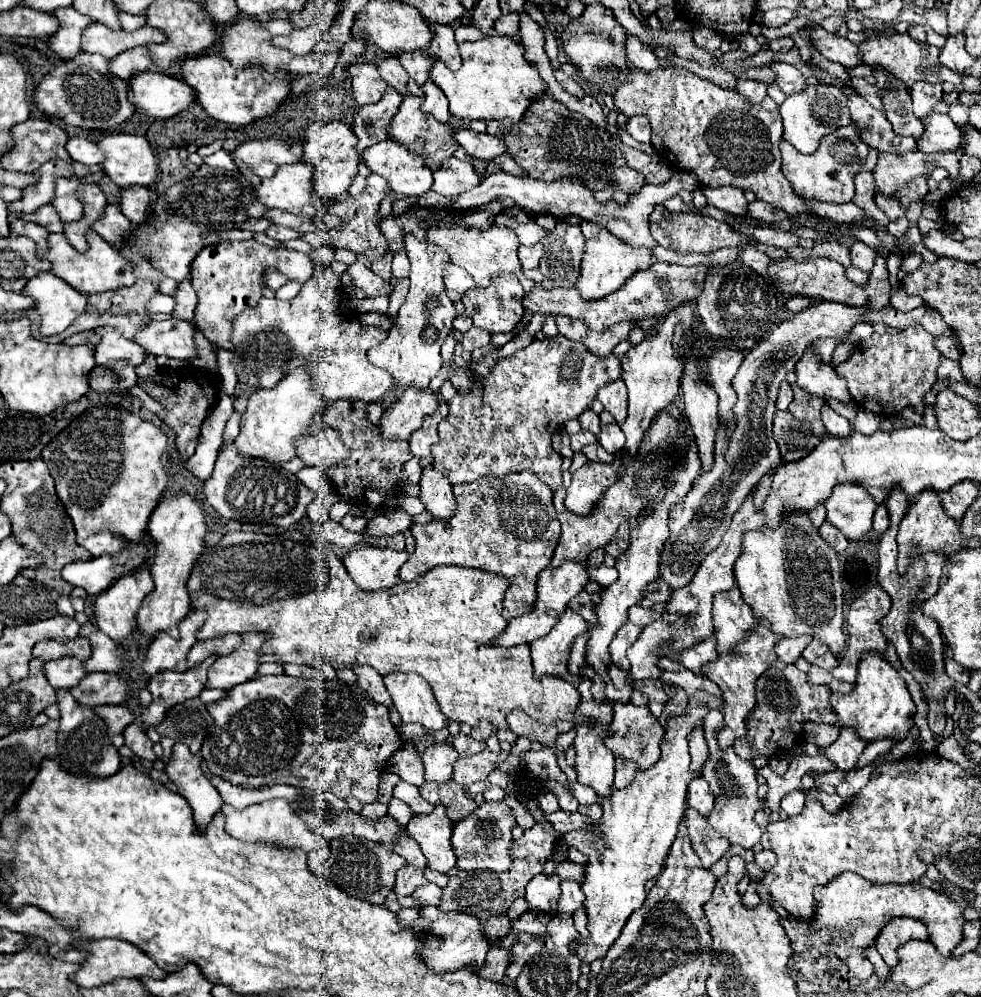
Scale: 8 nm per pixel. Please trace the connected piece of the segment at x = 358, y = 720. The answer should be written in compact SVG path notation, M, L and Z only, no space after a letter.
M255 677L227 691L227 695L207 705L213 727L201 745L201 755L213 775L233 781L233 785L251 785L261 789L277 783L305 787L321 793L333 793L341 799L355 797L361 805L377 799L379 775L387 769L387 759L401 747L395 727L389 721L389 709L367 701L367 695L355 691L343 681L317 683L311 679Z

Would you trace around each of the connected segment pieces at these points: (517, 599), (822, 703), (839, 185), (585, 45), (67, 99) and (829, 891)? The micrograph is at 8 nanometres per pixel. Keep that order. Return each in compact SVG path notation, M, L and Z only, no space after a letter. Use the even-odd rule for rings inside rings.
M529 471L507 477L481 477L475 483L453 487L457 509L451 519L413 525L415 551L399 569L401 581L413 581L417 575L439 565L473 567L501 575L509 581L503 599L507 621L521 617L521 611L533 609L535 583L539 573L551 563L561 535L557 513L553 509L553 491Z
M787 665L785 669L769 667L757 679L757 705L747 719L747 733L743 739L739 737L733 743L737 755L743 759L751 759L755 755L775 755L791 751L793 745L801 741L803 721L837 725L837 715L833 713L833 709L829 709L829 695L831 691L827 687L809 685L807 675L795 665Z
M855 125L841 127L831 135L827 135L825 141L821 141L821 149L817 149L817 153L811 153L811 155L797 153L787 141L781 141L779 147L783 155L781 171L789 179L789 183L793 185L799 197L825 201L825 203L849 203L853 199L853 193L855 193L853 173L859 171L859 167L863 165L869 153L869 147L859 139L855 131Z
M601 3L585 5L583 13L565 27L563 35L563 51L571 63L579 69L579 75L587 81L593 91L603 91L613 95L617 85L621 85L627 73L627 53L625 53L625 29L615 19L613 11L603 7Z
M81 52L81 55L51 67L33 93L33 103L47 117L55 117L67 125L81 129L107 129L127 121L135 107L129 101L127 81L108 73L109 60L99 54Z
M841 873L829 883L815 889L815 911L811 919L793 919L781 917L781 925L791 939L793 953L803 953L805 947L817 949L825 955L835 955L847 963L849 975L865 981L873 973L871 961L865 957L865 949L871 947L877 939L877 933L895 917L919 919L929 933L929 941L935 949L949 957L951 951L961 941L963 917L961 909L949 901L943 893L923 887L921 883L913 885L877 885L863 879L857 873Z

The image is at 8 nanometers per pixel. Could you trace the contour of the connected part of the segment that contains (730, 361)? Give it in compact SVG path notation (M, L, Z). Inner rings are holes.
M721 349L713 355L709 355L703 363L703 369L709 375L709 385L719 395L719 415L729 421L729 431L733 429L733 405L737 401L737 395L733 391L733 377L737 375L737 369L743 361L743 353Z

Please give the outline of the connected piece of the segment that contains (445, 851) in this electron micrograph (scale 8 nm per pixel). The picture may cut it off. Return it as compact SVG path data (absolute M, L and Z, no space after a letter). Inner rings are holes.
M435 805L429 815L413 815L405 825L407 833L419 843L423 855L427 857L427 869L447 873L453 869L453 849L449 849L449 837L453 823L445 817L445 807Z

